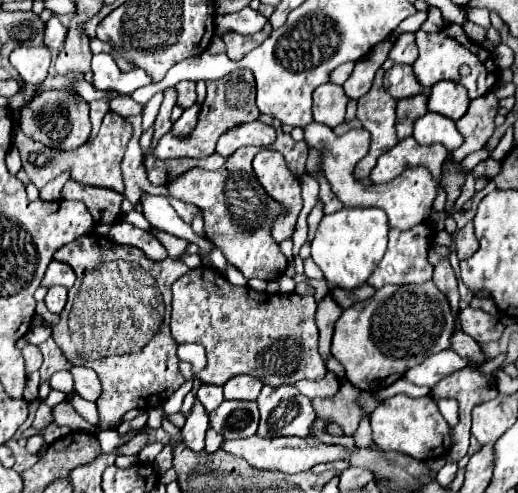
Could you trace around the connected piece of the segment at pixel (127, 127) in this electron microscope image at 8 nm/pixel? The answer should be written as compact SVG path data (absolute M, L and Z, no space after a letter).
M106 113L104 119L102 119L102 125L100 125L100 131L98 135L80 145L76 151L56 151L56 149L50 149L38 141L32 141L28 139L20 129L14 131L14 145L18 147L20 155L22 155L22 167L24 171L28 173L30 181L42 189L48 181L52 181L54 177L58 177L60 173L68 171L76 183L84 183L84 185L92 185L92 187L108 187L112 191L118 191L118 193L124 193L124 181L122 181L122 171L120 171L120 163L122 163L122 157L126 153L126 145L132 137L132 125L116 115L116 113Z

